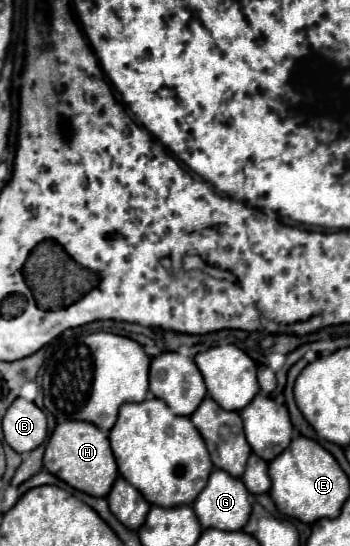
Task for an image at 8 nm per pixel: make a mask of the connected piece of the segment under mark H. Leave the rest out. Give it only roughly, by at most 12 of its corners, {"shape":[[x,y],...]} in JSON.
{"shape":[[64,421],[44,469],[92,497],[118,479],[108,433]]}

